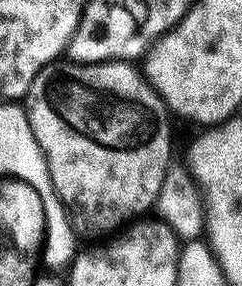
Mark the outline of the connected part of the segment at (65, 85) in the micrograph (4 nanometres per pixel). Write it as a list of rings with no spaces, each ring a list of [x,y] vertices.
[[[61,60],[39,71],[23,99],[25,115],[31,124],[31,132],[35,136],[37,146],[47,160],[55,192],[68,210],[73,227],[82,239],[104,239],[120,231],[126,224],[148,215],[154,209],[164,176],[171,167],[169,161],[169,156],[173,152],[173,126],[169,123],[171,111],[165,101],[153,91],[153,87],[146,81],[138,67],[136,70],[133,66],[136,65],[129,60],[115,62]]]

